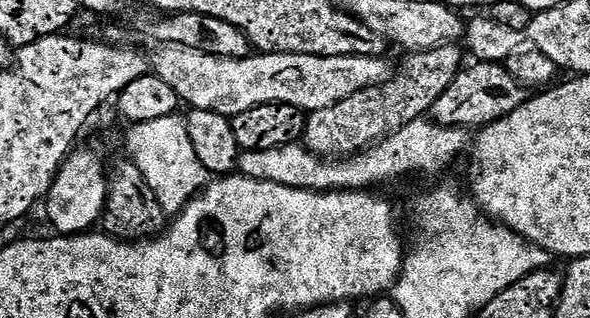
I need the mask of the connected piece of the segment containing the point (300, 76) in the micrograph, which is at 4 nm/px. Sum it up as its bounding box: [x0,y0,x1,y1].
[149,44,393,118]

